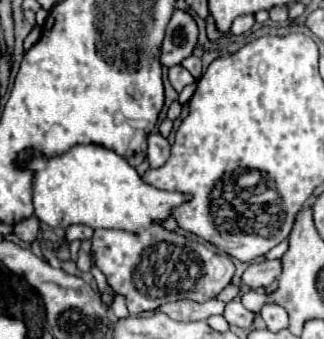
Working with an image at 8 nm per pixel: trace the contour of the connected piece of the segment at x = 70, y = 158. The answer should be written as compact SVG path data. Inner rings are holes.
M73 145L69 151L55 157L25 149L17 155L17 167L33 173L35 217L49 227L65 229L73 223L81 223L93 229L125 229L139 233L151 223L167 219L173 207L189 199L189 195L157 191L143 183L121 155L101 145Z

